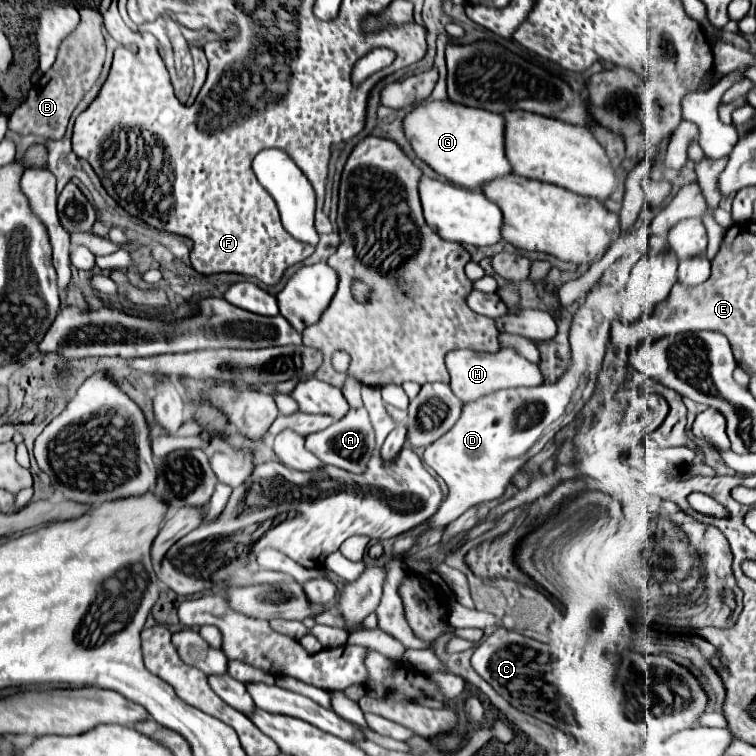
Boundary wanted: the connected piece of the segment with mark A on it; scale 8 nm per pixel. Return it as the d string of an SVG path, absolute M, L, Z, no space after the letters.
M364 407L350 409L342 419L334 421L330 427L318 433L306 435L306 449L312 451L322 463L336 465L340 469L350 469L352 473L362 473L366 467L366 461L372 457L374 451L374 429L370 425L368 413Z

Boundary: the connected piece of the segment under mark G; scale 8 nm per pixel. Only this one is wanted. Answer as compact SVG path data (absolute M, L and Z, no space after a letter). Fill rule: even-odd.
M426 99L402 119L402 129L416 157L450 183L476 189L484 181L512 173L504 153L504 119L486 109L474 109L450 99Z

